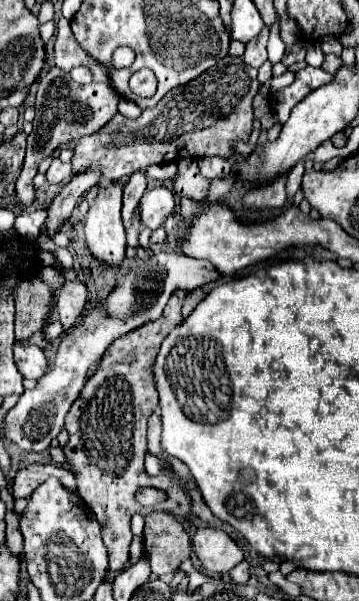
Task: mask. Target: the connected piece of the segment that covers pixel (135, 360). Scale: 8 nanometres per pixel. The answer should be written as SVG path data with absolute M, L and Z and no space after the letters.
M176 292L168 300L160 320L122 336L108 348L102 356L96 372L84 384L76 404L72 404L66 416L66 430L70 440L64 454L72 466L76 482L80 482L80 492L88 496L88 508L94 512L102 528L102 538L108 548L110 568L122 568L128 562L128 548L132 542L130 518L132 514L148 514L153 508L140 506L134 496L140 488L152 486L166 492L166 510L174 516L184 518L190 514L188 496L180 488L172 488L172 476L166 472L150 478L144 472L146 456L146 422L152 412L158 410L156 384L152 384L152 360L164 340L164 336L182 322L180 308L186 292Z

